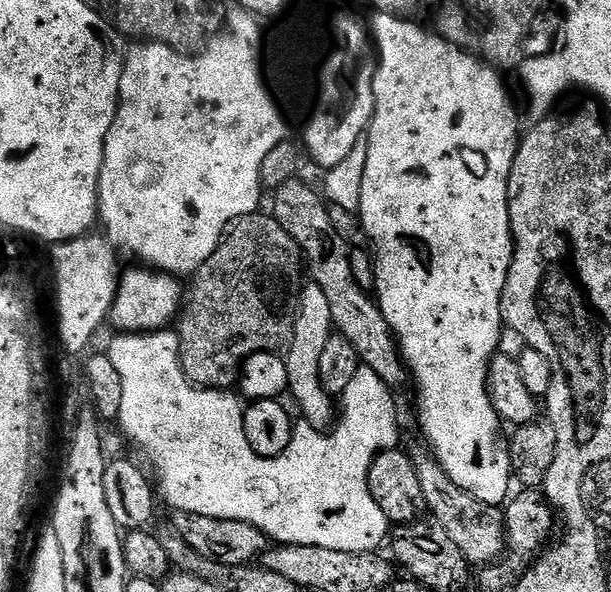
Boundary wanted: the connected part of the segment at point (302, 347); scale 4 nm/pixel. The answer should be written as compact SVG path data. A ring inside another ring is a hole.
M307 282L302 285L297 301L295 313L295 329L291 335L291 342L285 349L285 359L289 370L289 396L299 403L303 411L302 419L320 430L332 427L337 416L337 408L333 405L333 397L321 386L321 378L317 374L317 362L321 362L321 350L325 350L325 342L333 334L333 327L329 312L328 299L324 291L315 283Z

